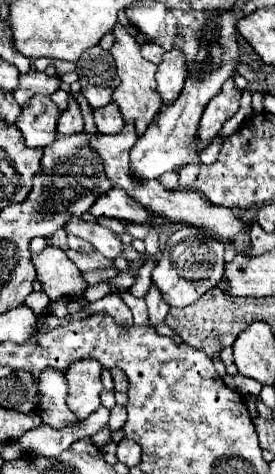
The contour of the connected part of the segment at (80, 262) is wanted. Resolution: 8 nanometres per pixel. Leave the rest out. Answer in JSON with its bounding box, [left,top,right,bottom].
[66,249,114,273]

